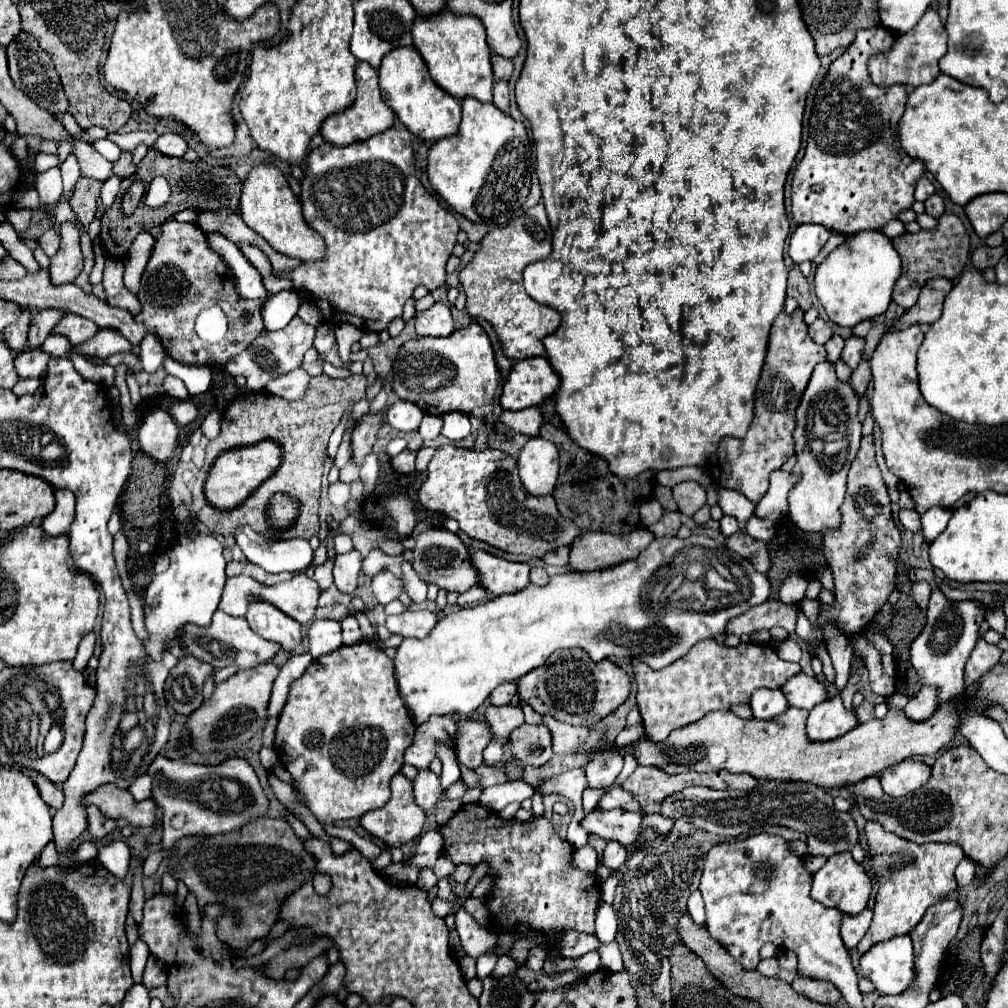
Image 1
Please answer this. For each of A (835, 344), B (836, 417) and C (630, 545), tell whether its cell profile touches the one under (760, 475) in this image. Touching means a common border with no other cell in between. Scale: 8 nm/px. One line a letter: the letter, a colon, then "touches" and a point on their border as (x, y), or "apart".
A: touches (824, 351)
B: touches (798, 404)
C: apart

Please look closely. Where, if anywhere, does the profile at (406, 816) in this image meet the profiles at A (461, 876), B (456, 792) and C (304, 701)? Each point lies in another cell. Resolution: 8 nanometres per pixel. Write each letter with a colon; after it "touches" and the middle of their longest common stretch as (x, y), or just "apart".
A: apart
B: apart
C: touches (387, 801)

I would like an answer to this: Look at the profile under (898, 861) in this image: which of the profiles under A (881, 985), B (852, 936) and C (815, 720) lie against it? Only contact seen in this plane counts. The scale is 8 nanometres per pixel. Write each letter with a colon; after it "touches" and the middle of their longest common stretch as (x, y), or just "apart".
A: touches (883, 941)
B: touches (866, 930)
C: apart

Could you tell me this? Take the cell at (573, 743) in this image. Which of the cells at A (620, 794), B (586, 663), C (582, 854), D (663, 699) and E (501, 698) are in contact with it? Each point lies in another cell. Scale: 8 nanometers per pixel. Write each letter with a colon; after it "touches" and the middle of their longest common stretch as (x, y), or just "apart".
A: apart
B: touches (566, 722)
C: apart
D: apart
E: apart

